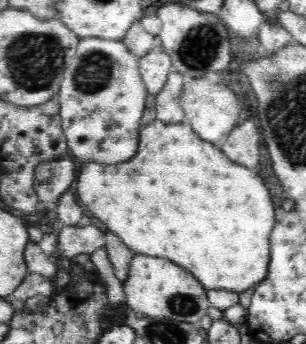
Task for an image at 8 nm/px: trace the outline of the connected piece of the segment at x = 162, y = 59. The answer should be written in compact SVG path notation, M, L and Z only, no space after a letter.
M157 43L145 55L142 55L138 62L147 93L156 96L160 93L169 73L173 72L171 57L166 54L164 47Z

